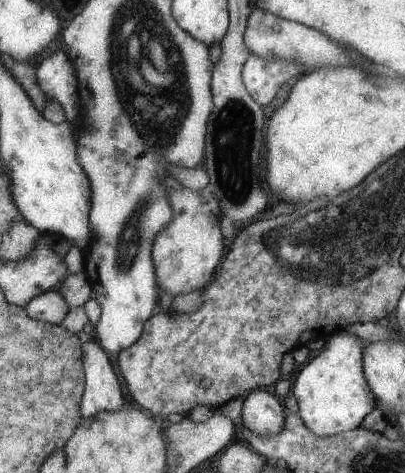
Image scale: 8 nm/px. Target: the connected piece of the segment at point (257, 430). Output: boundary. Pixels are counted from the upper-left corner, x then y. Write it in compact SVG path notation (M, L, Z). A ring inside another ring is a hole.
M272 389L249 391L245 394L240 411L240 422L256 436L277 435L282 431L287 411L281 397Z

